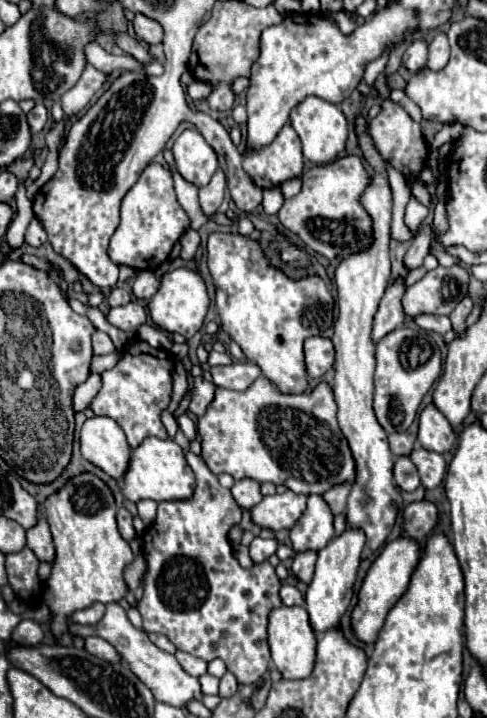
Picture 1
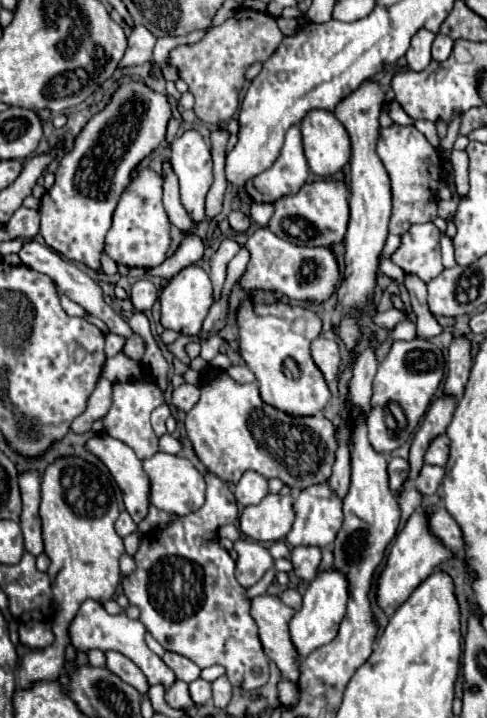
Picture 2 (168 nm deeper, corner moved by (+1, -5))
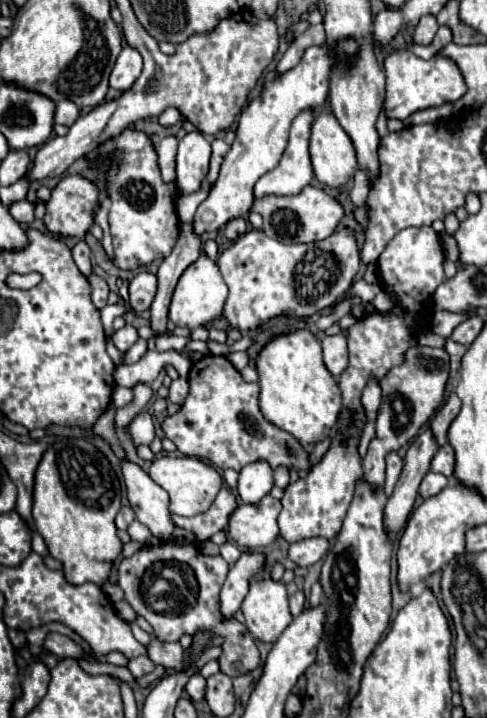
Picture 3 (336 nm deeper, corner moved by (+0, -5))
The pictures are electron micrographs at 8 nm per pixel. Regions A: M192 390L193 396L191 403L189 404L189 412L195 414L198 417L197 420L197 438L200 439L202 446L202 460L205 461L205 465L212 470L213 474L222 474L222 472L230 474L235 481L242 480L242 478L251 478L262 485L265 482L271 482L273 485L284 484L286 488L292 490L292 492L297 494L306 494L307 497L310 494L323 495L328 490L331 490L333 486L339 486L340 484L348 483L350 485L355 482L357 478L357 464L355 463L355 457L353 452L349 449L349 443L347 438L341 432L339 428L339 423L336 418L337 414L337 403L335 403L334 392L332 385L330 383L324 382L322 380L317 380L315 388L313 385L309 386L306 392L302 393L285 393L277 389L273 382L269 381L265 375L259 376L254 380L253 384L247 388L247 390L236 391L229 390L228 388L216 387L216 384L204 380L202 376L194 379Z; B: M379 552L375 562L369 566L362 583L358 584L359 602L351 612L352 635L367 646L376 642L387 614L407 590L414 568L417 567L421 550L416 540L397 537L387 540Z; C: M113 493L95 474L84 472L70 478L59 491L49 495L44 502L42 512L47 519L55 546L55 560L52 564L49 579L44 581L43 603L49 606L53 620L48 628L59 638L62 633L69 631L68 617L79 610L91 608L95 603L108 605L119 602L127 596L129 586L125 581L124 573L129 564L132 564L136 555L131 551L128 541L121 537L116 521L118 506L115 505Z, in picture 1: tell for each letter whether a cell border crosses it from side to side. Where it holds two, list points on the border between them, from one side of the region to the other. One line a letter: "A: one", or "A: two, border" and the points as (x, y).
A: two, border (216, 387), (212, 400), (198, 417)
B: one
C: one

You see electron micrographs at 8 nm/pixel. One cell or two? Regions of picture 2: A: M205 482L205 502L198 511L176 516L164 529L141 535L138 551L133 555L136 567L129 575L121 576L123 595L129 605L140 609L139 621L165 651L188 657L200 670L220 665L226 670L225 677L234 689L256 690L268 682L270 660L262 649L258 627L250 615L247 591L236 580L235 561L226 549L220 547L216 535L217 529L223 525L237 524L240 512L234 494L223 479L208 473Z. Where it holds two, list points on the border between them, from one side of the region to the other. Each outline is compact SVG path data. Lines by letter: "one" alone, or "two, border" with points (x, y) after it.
A: one

